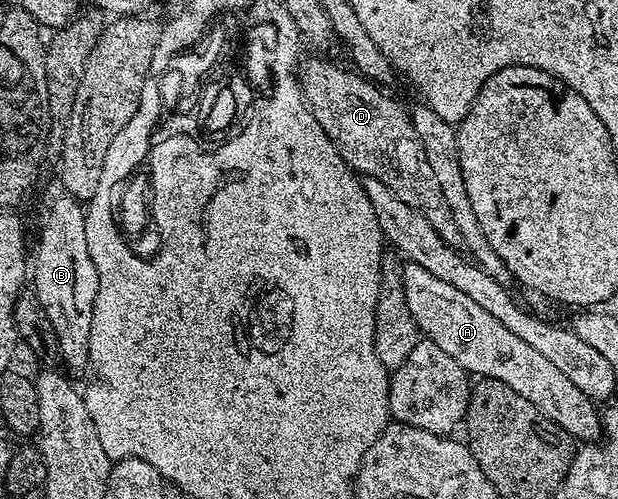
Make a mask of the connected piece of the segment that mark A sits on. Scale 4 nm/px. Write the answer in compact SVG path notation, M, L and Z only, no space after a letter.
M404 262L401 267L401 278L405 305L409 305L409 313L413 313L413 321L418 325L420 332L431 339L433 345L437 345L437 349L445 349L445 353L449 353L449 357L453 357L457 365L467 370L468 376L505 381L505 385L509 385L513 393L525 397L529 405L533 405L542 415L549 417L549 421L553 421L573 439L584 443L596 442L602 438L601 411L593 400L585 393L581 393L581 389L577 389L577 385L573 385L573 381L569 381L569 377L565 377L561 369L556 369L544 355L537 353L537 349L531 348L526 341L521 341L521 337L509 333L509 329L505 329L505 325L501 325L501 321L497 321L497 317L492 317L486 309L481 309L477 301L471 300L454 285L448 285L438 277L433 277L433 273L421 269L421 265L416 263Z

